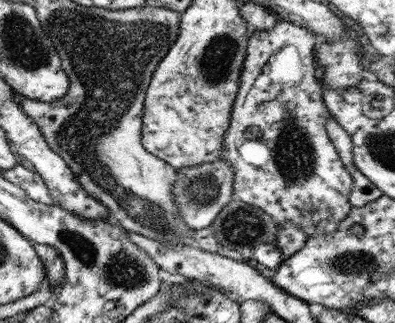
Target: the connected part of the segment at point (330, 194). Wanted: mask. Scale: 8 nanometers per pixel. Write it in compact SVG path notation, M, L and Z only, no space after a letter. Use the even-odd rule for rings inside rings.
M279 19L270 31L250 33L239 77L239 90L220 156L232 164L234 198L264 210L277 225L286 220L298 223L308 238L316 233L336 231L338 224L352 209L349 195L353 179L325 128L327 108L317 77L315 54L318 42L319 37L313 31L287 19Z

